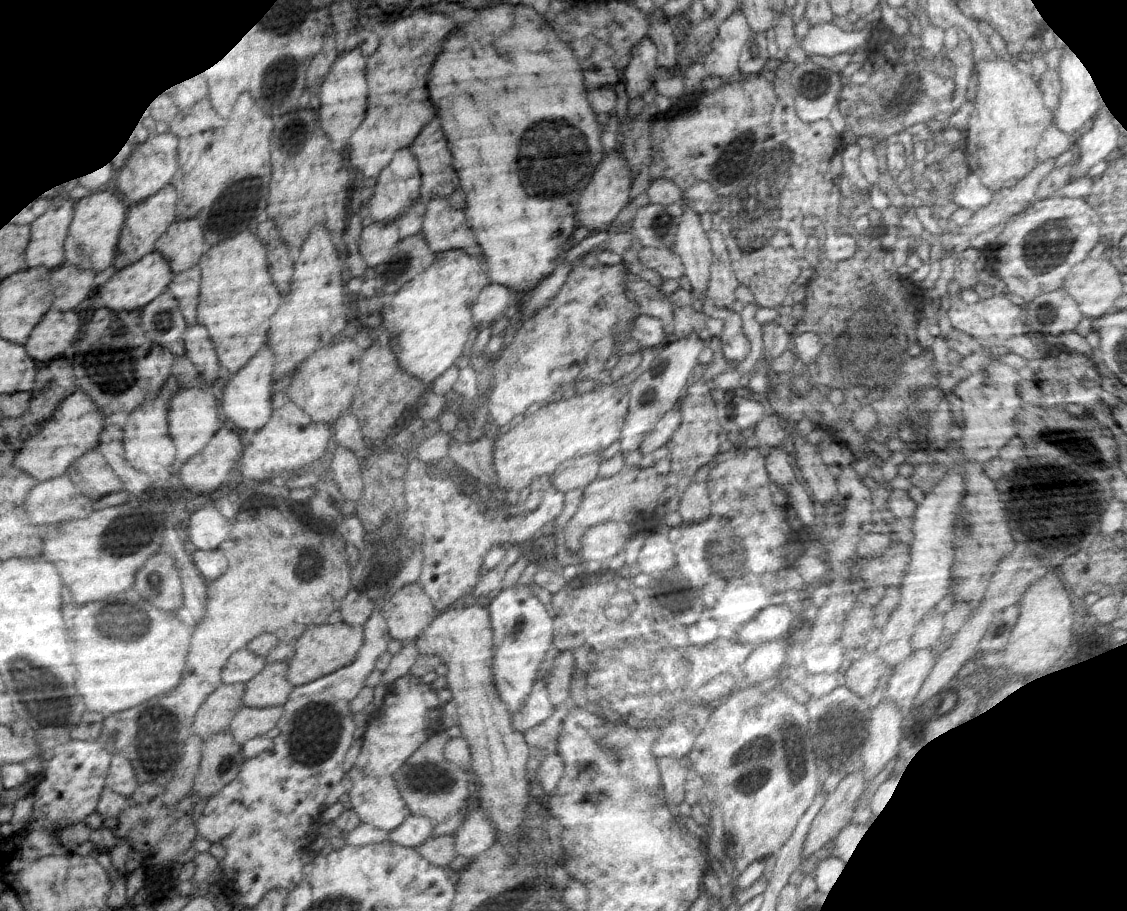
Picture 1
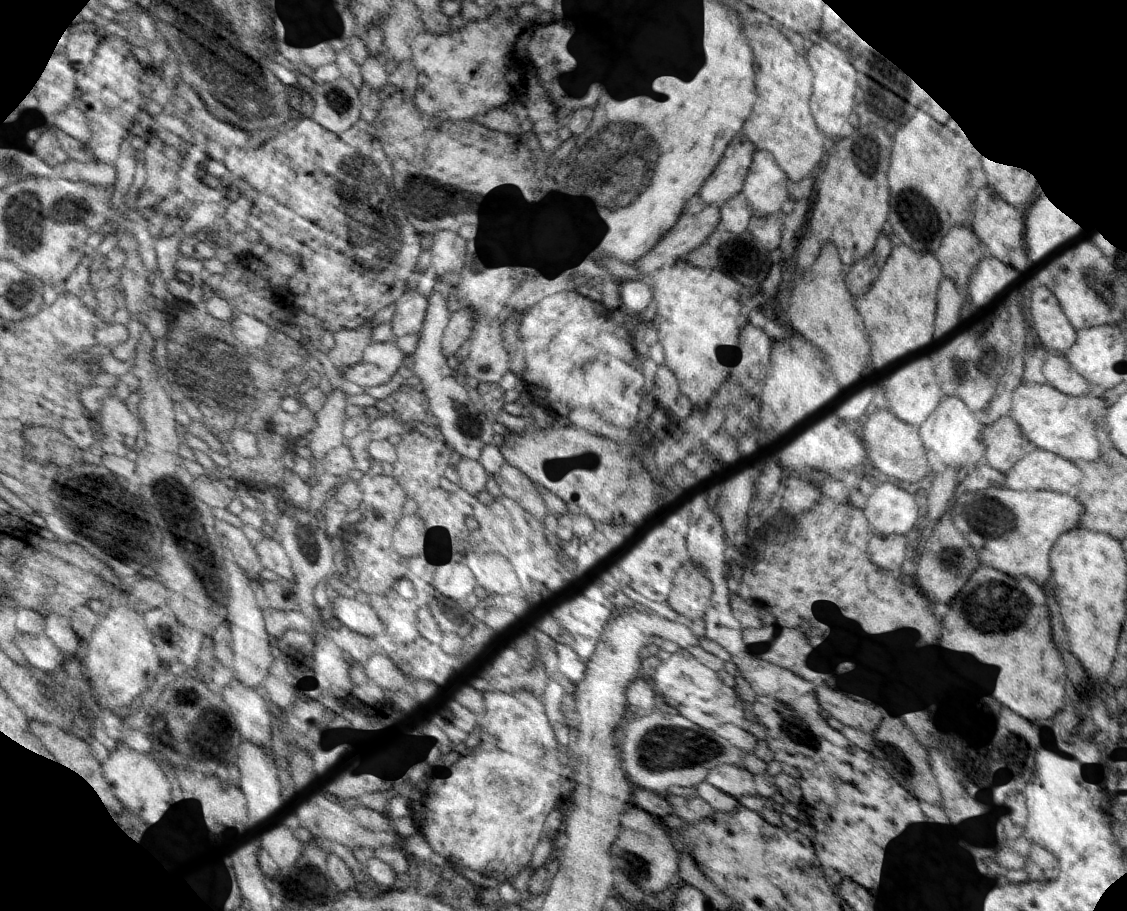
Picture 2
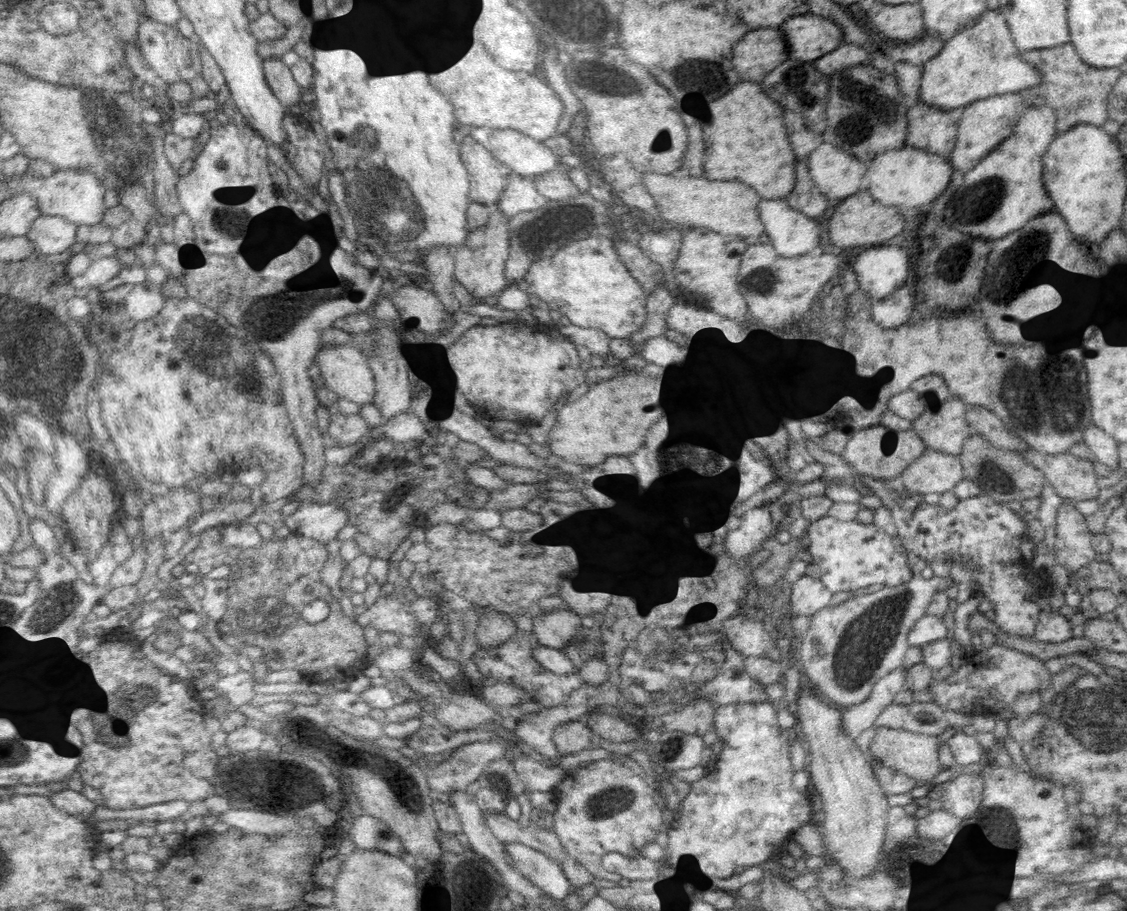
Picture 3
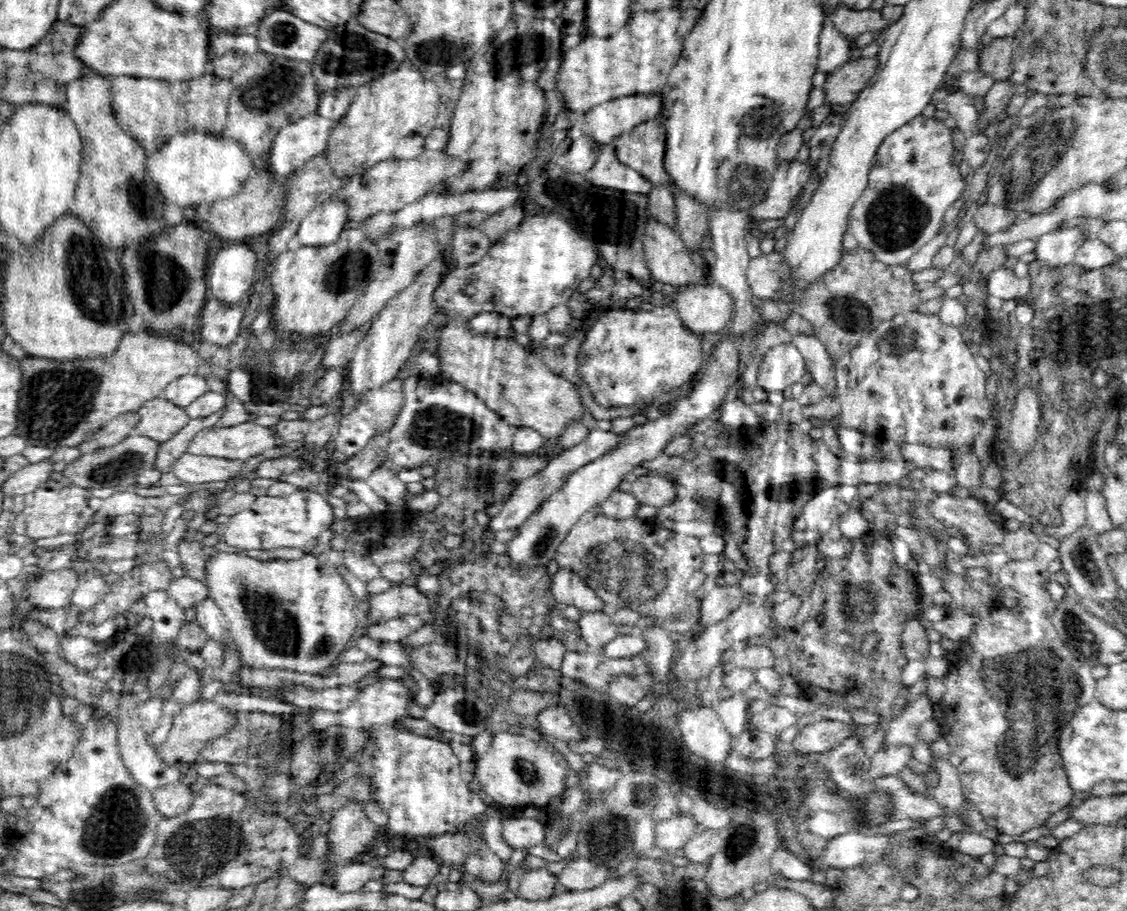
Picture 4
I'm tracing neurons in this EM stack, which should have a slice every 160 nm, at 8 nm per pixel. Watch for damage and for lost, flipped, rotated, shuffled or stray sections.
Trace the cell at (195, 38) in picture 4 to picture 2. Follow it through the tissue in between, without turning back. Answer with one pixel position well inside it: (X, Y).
(1058, 423)

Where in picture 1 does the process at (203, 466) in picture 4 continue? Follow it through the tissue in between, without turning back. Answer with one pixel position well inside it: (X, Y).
(248, 723)

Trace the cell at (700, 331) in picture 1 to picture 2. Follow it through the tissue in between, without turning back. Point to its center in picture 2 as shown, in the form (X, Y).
(457, 331)

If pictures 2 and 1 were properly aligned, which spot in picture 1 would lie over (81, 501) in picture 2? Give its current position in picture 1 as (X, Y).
(1067, 496)

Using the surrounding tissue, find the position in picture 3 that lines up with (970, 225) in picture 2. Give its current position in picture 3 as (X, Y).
(739, 32)

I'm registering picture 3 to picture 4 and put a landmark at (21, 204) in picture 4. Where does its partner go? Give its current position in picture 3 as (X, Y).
(1105, 192)

